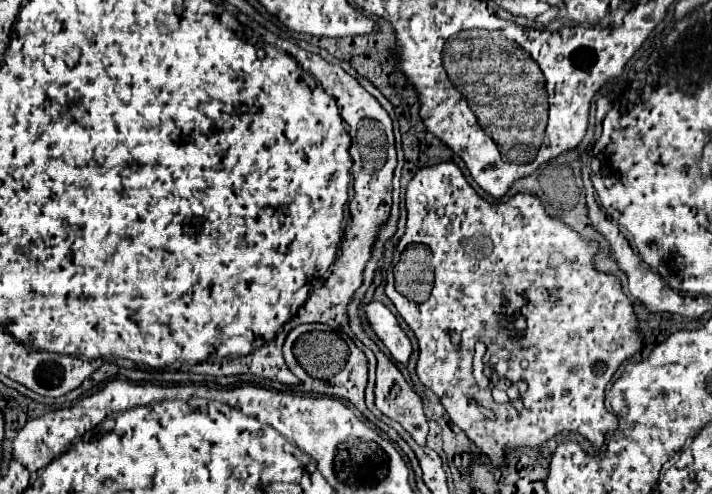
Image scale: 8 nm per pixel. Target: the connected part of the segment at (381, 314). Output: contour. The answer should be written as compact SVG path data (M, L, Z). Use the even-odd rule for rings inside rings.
M370 302L366 306L366 316L376 336L390 350L392 358L400 364L406 364L412 354L412 344L406 332L400 328L396 316L382 302Z

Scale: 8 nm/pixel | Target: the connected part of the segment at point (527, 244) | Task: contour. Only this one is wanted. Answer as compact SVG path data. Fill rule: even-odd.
M440 162L440 164L436 164L436 166L430 166L430 168L422 168L422 170L418 170L418 172L416 172L416 174L414 174L414 178L412 178L412 180L410 180L410 184L408 184L408 190L406 190L406 210L407 210L407 220L406 220L406 234L404 234L404 238L402 238L402 240L400 240L400 241L399 241L399 242L398 242L398 244L397 244L397 246L396 246L396 248L395 248L395 251L394 251L394 257L393 257L393 260L392 260L392 263L391 263L391 266L390 266L390 268L389 268L389 269L388 269L388 271L387 271L387 278L386 278L386 285L385 285L385 294L386 294L386 296L387 296L387 297L388 297L388 298L389 298L389 299L390 299L390 300L392 300L392 302L394 302L394 306L396 306L396 310L398 310L398 314L400 314L400 316L402 316L402 318L404 318L404 320L406 320L406 324L408 324L408 326L410 326L410 330L412 330L412 332L414 332L414 334L416 334L416 338L418 338L418 344L420 344L420 358L418 358L418 366L416 366L416 372L418 372L418 378L420 378L420 382L422 382L422 384L424 384L424 386L426 386L426 388L430 388L430 390L432 390L432 392L434 392L434 394L436 394L436 396L438 396L438 398L440 398L440 400L442 400L442 404L444 404L444 408L446 408L446 412L448 412L448 414L450 414L450 420L452 420L452 422L454 422L454 424L456 424L456 426L458 426L458 428L462 428L462 430L464 430L464 432L466 432L466 436L468 436L468 438L470 438L470 440L472 440L472 442L474 442L474 444L476 444L476 446L478 446L478 448L480 448L480 450L482 450L482 452L486 452L486 454L488 454L488 456L490 456L490 458L492 458L492 462L494 462L494 466L500 466L500 462L502 462L502 460L504 460L504 450L506 450L506 448L514 448L514 446L542 446L542 444L544 444L544 442L546 442L546 440L550 440L550 438L552 438L552 436L556 436L556 434L560 434L560 432L566 432L566 430L570 430L570 432L580 432L580 434L584 434L584 438L588 438L588 440L590 440L590 442L592 442L592 446L596 446L596 448L600 448L600 446L602 446L602 444L604 444L604 436L606 436L606 434L608 434L608 432L614 432L614 430L616 430L616 429L617 429L617 428L618 428L618 421L619 421L619 420L618 420L618 417L617 417L617 416L616 416L616 415L614 415L614 414L610 414L610 412L608 412L608 410L606 410L606 408L604 408L604 388L606 388L606 384L608 384L608 382L610 382L610 378L612 378L612 376L614 376L614 372L616 372L616 368L618 368L618 366L620 366L620 364L622 364L622 362L624 362L624 360L628 360L628 358L630 358L630 354L636 354L636 352L638 352L638 350L640 350L640 348L642 348L642 340L640 340L640 332L638 332L638 330L636 330L636 316L634 316L634 310L632 310L632 304L630 304L630 302L628 302L628 298L626 298L626 294L624 294L624 292L622 292L622 288L620 288L620 282L618 282L618 280L616 280L616 276L610 276L610 274L600 274L600 272L596 272L596 268L594 268L594 264L592 264L592 258L594 258L594 254L596 254L596 250L598 250L598 244L596 244L596 242L584 242L584 240L582 240L582 238L580 238L580 234L578 234L578 232L574 232L574 230L570 230L570 228L568 228L568 226L566 226L566 224L562 224L562 222L560 222L560 220L556 220L556 218L550 218L550 216L546 216L546 212L544 212L544 206L542 206L542 204L540 204L540 198L538 198L538 196L532 196L532 194L518 194L518 196L514 196L514 198L510 198L510 200L508 200L508 202L504 202L504 204L488 204L488 202L486 202L486 200L484 200L484 198L480 198L480 196L478 196L478 194L476 194L476 190L474 190L474 188L472 188L472 186L470 186L470 184L468 184L468 182L466 182L466 178L464 178L464 174L462 174L462 172L460 172L460 168L458 168L458 166L456 166L456 164L454 164L454 162ZM416 244L424 244L424 246L428 246L428 250L430 250L430 258L432 258L432 266L430 266L430 262L428 262L428 250L426 250L426 248L424 248L424 246L416 246ZM409 246L416 246L416 248L412 248L412 250L408 250L408 252L406 252L406 254L404 254L404 256L402 256L402 260L400 260L400 262L398 262L398 261L399 261L399 258L400 258L400 255L401 255L401 253L402 253L402 252L403 252L403 251L404 251L404 250L406 250L406 249L407 249L407 248L408 248L408 247L409 247ZM550 246L552 246L552 248L554 248L554 250L558 250L558 252L562 252L562 254L564 254L564 256L566 256L566 264L564 264L564 266L560 266L560 270L548 270L548 268L546 268L546 262L548 262L548 256L550 256ZM478 340L484 340L484 344L486 344L486 346L488 346L488 358L492 358L492 356L496 356L496 362L504 362L504 364L508 364L508 366L510 366L510 370L514 370L514 372L518 372L518 376L524 376L524 380L526 380L526 384L528 384L528 388L526 388L526 392L524 392L524 394L522 394L522 396L520 396L520 404L514 404L514 402L512 402L512 400L510 400L510 402L508 402L508 404L496 404L496 402L494 402L494 400L492 400L492 394L490 394L490 390L482 390L482 388L480 388L480 386L478 386L478 384L476 384L476 380L474 380L474 378L472 378L472 356L474 356L474 344L476 344L476 342L478 342Z

